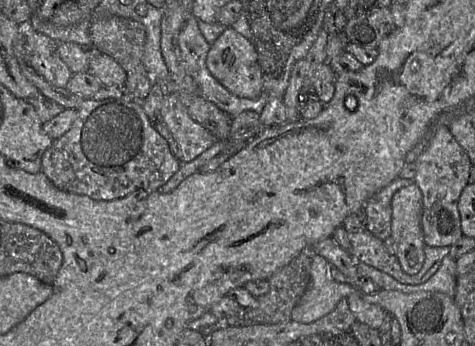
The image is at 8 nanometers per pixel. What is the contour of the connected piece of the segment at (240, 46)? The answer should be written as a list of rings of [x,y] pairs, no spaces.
[[[228,27],[210,46],[206,65],[211,75],[232,94],[255,99],[263,91],[263,73],[253,43]]]

